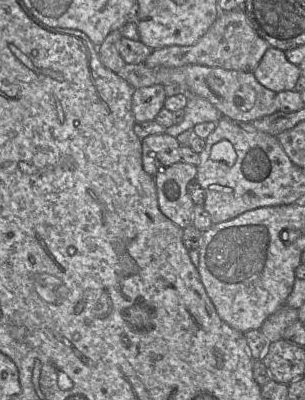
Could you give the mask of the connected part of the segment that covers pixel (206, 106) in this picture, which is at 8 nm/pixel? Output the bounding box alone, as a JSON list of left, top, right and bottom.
[164,91,223,137]

